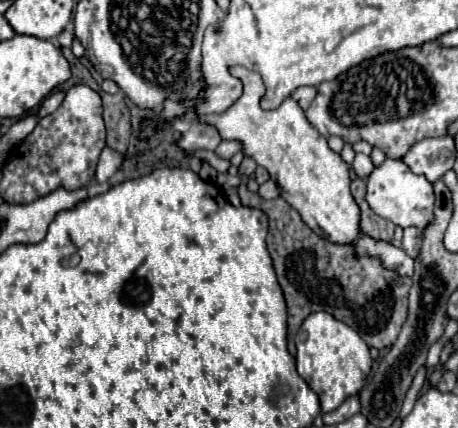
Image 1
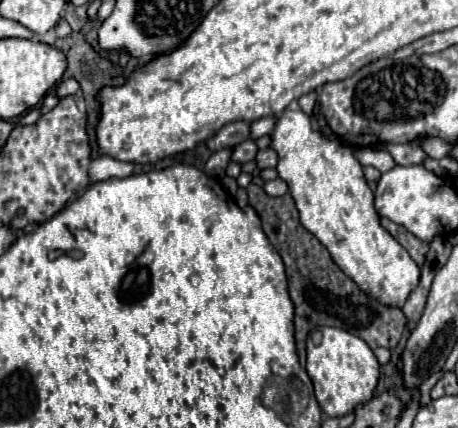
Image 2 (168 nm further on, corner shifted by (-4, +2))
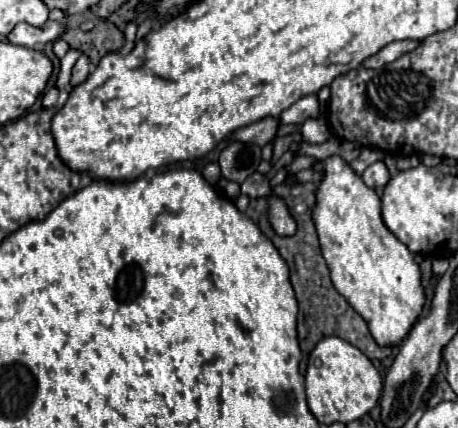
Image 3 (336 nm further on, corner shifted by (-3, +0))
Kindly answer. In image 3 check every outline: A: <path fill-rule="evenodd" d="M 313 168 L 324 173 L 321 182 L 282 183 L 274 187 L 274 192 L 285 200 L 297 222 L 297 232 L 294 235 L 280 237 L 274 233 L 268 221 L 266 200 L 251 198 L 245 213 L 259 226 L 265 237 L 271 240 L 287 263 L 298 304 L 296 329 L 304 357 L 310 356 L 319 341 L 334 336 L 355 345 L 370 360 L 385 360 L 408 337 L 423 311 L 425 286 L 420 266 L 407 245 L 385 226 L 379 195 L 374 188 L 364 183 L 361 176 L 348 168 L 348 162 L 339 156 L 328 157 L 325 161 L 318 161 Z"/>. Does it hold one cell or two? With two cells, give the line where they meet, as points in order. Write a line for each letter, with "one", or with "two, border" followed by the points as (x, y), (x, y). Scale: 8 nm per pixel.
A: two, border (318, 183), (313, 223), (332, 286), (365, 321), (370, 335), (378, 344), (396, 349)

